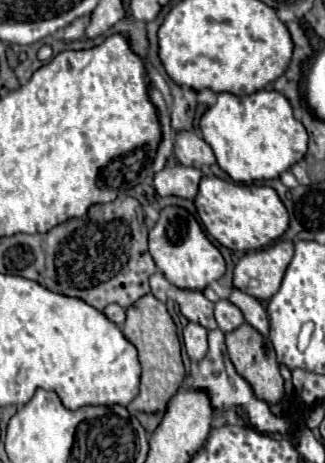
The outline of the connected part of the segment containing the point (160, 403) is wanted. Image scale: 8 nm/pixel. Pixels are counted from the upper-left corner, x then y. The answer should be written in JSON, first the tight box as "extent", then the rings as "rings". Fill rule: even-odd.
{"extent":[123,294,185,432],"rings":[[[147,294],[145,298],[139,298],[133,306],[127,308],[127,320],[123,326],[123,334],[139,350],[139,362],[143,368],[141,392],[127,406],[127,410],[141,422],[141,426],[145,426],[147,432],[153,432],[159,426],[159,422],[167,410],[167,402],[179,390],[179,386],[185,378],[177,330],[175,330],[173,318],[169,316],[165,304],[155,300],[153,294]],[[155,310],[157,310],[157,322],[155,322]]]}

